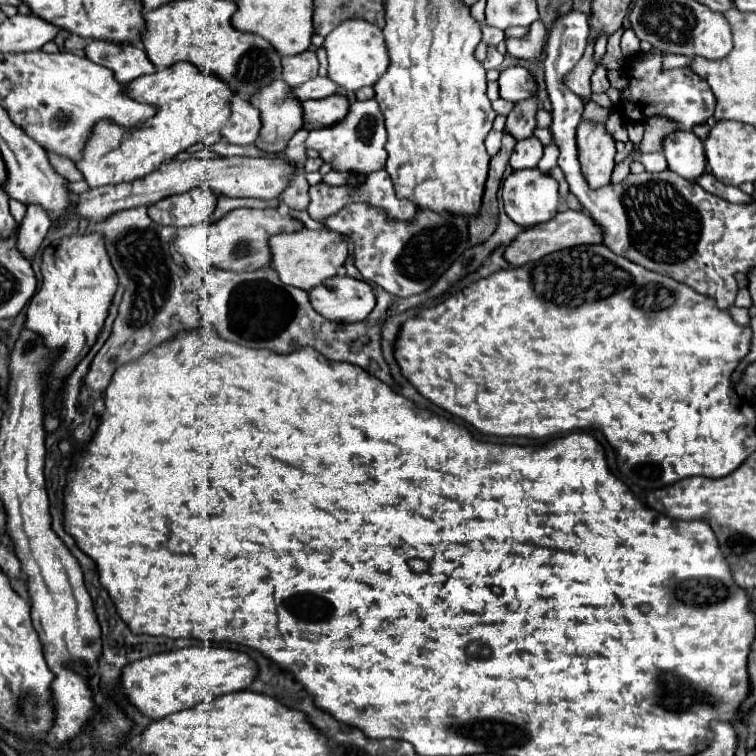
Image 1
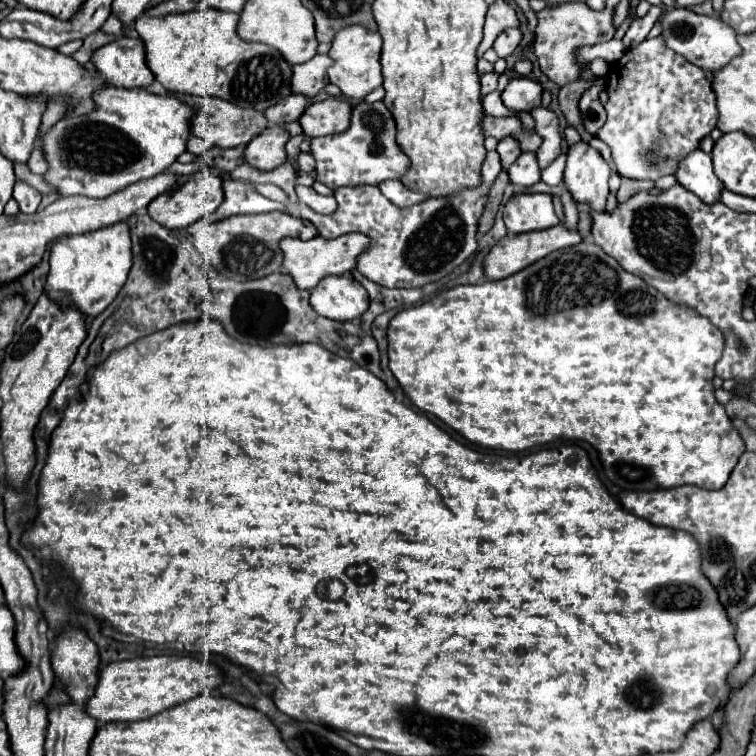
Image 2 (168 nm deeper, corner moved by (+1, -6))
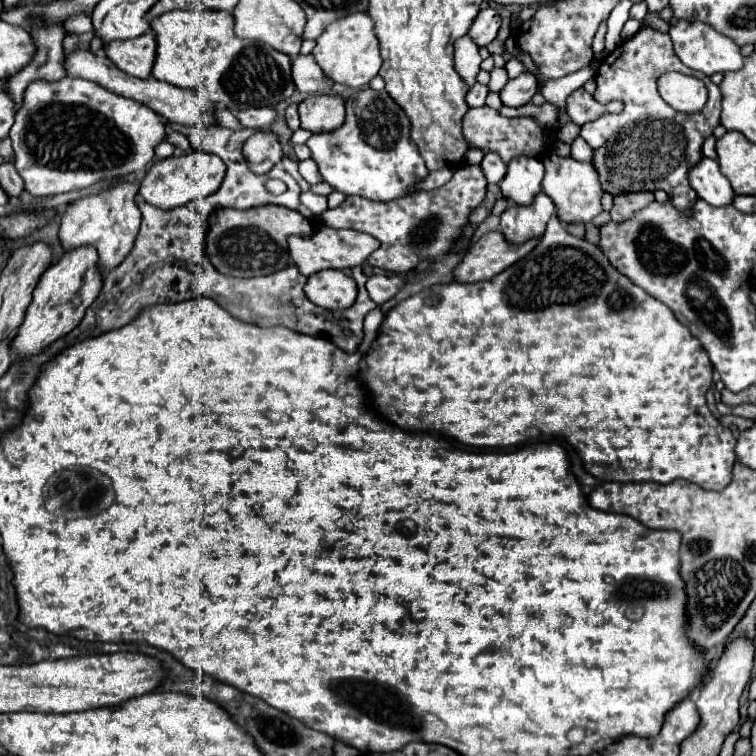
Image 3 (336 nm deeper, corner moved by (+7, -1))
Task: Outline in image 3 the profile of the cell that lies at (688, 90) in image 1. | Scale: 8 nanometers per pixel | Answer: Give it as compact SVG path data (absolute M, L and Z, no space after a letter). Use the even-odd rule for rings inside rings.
M644 29L638 31L632 39L626 39L600 61L594 99L598 103L610 103L614 99L622 99L626 103L620 115L604 113L596 121L582 125L580 131L580 137L594 149L592 165L598 171L602 191L616 197L622 193L664 189L674 207L678 207L678 211L682 211L684 215L690 215L690 207L694 207L698 195L692 191L686 175L690 167L694 167L694 163L702 159L702 145L706 137L710 137L716 125L720 125L720 87L714 85L710 77L702 75L700 71L688 69L674 55L670 35L664 35L656 29ZM670 69L706 81L708 101L702 111L676 111L658 95L656 81Z

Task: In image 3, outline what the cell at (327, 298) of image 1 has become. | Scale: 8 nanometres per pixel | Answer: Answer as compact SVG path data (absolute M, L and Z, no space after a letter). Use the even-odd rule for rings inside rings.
M320 271L308 277L306 297L324 309L346 309L356 299L356 281L344 271Z

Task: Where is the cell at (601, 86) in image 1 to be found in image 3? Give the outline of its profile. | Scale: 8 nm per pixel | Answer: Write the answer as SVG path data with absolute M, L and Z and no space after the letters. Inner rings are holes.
M582 87L576 89L568 99L566 99L566 113L576 125L584 125L588 121L598 119L606 111L604 105L600 105L590 93L586 93Z

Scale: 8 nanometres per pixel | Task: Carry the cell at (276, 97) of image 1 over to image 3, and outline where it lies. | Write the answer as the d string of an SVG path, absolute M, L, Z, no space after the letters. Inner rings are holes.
M256 131L244 143L244 157L248 161L250 171L268 173L284 155L278 137L272 131Z

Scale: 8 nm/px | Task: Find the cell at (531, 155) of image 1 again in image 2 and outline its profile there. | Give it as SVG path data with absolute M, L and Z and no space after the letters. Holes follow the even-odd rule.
M522 152L516 162L512 164L512 168L508 168L510 174L510 182L518 184L518 186L532 186L534 182L540 180L540 168L538 168L538 160L534 152Z

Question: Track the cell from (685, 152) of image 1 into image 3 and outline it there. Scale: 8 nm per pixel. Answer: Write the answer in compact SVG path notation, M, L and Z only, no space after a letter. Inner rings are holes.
M704 157L692 171L690 171L690 185L698 193L700 199L714 207L732 205L736 193L732 191L728 179L720 173L720 165L714 159Z

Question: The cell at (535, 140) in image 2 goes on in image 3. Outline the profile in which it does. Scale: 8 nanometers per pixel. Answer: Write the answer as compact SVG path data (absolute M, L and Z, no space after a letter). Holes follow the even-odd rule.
M478 107L470 109L464 115L464 125L462 125L462 135L466 137L470 149L480 149L484 153L498 153L500 159L508 165L510 159L526 155L526 157L544 157L548 153L548 141L544 137L544 129L534 121L534 117L502 117L498 111L490 107Z

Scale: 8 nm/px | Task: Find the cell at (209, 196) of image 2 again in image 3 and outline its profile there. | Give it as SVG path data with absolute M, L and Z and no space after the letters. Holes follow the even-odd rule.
M192 151L188 155L176 153L172 157L166 157L166 159L152 163L146 169L146 175L140 183L140 195L148 203L152 203L160 209L174 209L174 207L186 205L194 199L212 195L220 187L224 173L226 173L226 167L224 167L222 159L218 159L216 155L210 155L206 151Z

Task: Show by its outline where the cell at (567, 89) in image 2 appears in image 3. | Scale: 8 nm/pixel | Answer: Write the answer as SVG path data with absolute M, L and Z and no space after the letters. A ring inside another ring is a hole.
M566 123L566 125L562 125L560 127L560 131L558 131L558 139L562 141L562 143L572 143L576 137L578 137L578 133L580 133L580 127L576 125L576 123Z

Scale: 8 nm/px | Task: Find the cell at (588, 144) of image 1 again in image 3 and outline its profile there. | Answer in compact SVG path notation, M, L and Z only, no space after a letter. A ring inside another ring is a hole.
M548 153L542 161L546 165L546 177L542 181L542 187L544 193L556 203L558 219L562 223L590 223L596 215L602 213L602 187L598 183L598 173L594 171L592 163L580 163L572 157L558 157L554 153Z

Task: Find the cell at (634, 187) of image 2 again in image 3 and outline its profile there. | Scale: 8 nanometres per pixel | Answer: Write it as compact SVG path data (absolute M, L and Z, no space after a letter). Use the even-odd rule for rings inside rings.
M644 191L644 193L626 193L620 197L614 197L614 207L610 211L612 221L616 223L624 223L626 219L630 219L630 215L646 205L650 205L654 201L654 193Z

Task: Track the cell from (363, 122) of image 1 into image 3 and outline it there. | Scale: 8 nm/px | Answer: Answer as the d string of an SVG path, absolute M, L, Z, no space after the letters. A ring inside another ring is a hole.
M360 89L348 101L342 127L328 133L314 133L306 141L324 181L344 195L360 195L372 201L390 201L416 191L428 169L410 139L410 119L406 119L402 107L386 91L372 89Z

